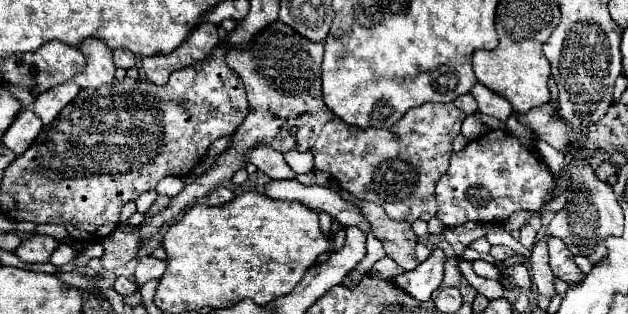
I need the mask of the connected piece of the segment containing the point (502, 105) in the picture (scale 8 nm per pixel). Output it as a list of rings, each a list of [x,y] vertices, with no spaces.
[[[477,83],[477,85],[471,89],[471,93],[473,93],[473,97],[477,99],[481,113],[493,115],[493,117],[497,117],[497,119],[501,119],[501,121],[507,121],[507,119],[511,117],[513,109],[511,109],[511,103],[509,103],[505,97],[493,93],[491,89],[487,89],[487,87],[481,85],[481,83]]]

